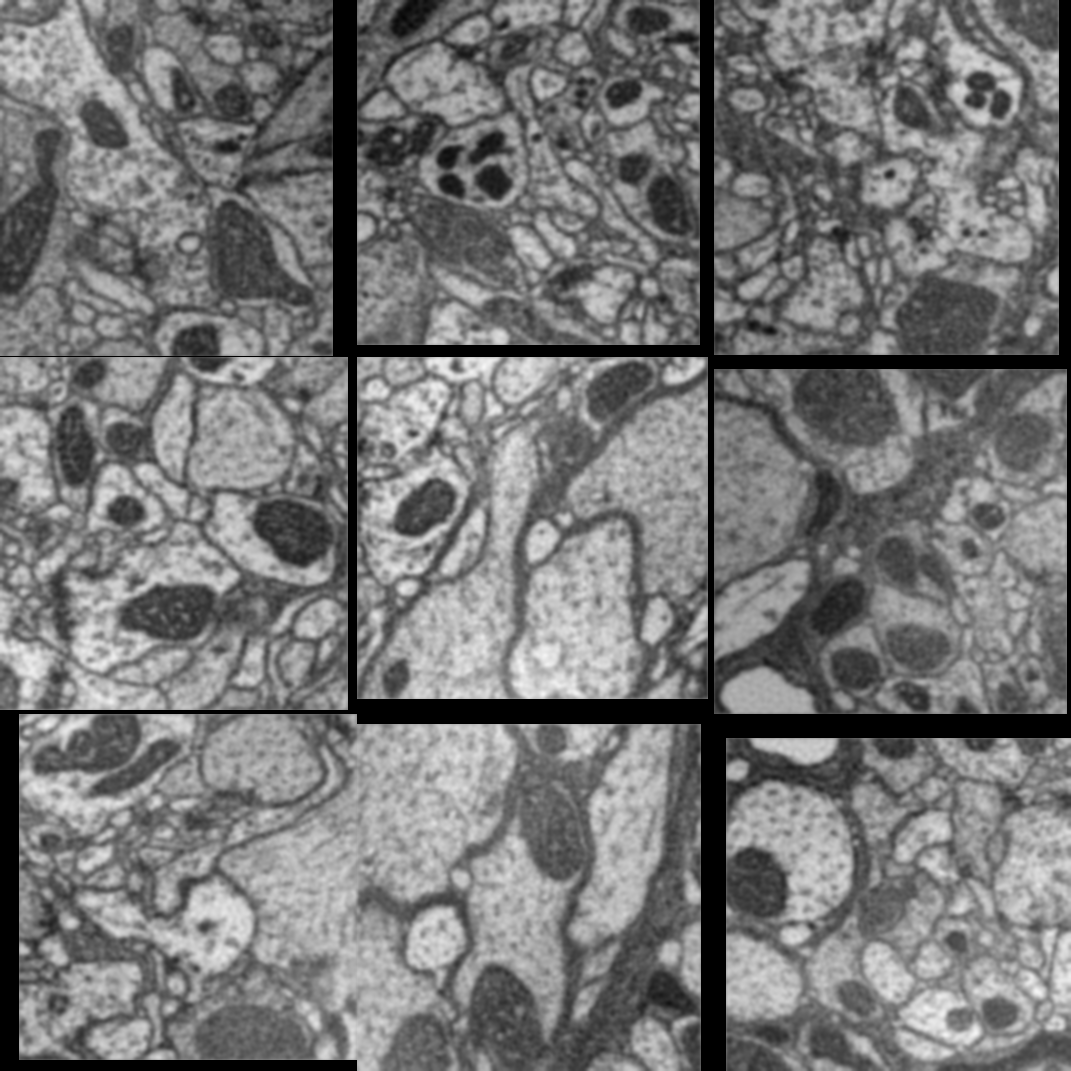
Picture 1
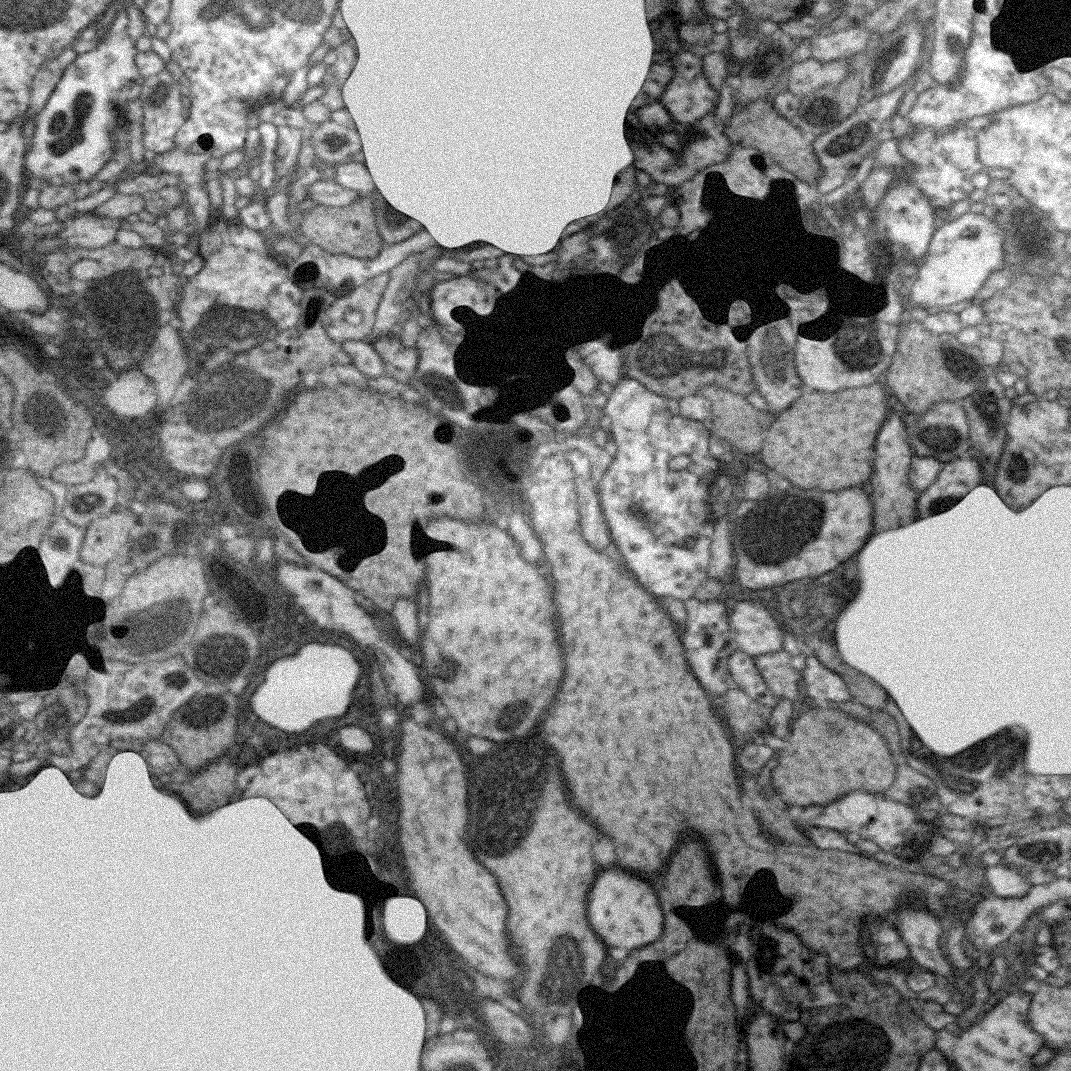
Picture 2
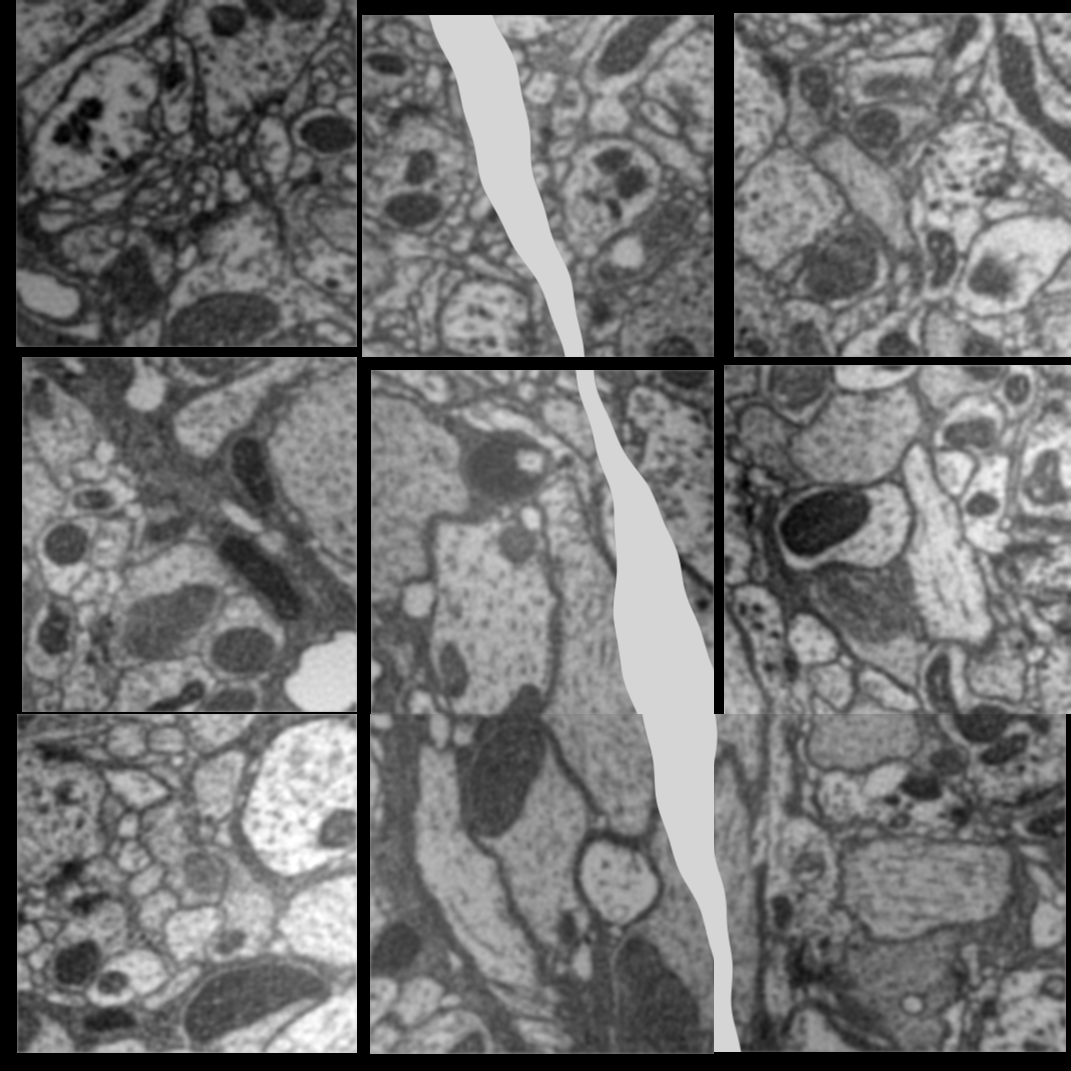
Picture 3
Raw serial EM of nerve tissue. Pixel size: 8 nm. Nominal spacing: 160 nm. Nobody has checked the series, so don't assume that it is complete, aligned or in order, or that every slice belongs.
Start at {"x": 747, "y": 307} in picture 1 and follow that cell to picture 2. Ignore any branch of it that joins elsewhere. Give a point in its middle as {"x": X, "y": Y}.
{"x": 350, "y": 317}

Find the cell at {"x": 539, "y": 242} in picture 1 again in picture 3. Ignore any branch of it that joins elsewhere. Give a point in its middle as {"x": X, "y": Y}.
{"x": 487, "y": 319}

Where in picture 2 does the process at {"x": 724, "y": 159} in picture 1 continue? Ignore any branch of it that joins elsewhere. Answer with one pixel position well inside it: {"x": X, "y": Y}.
{"x": 353, "y": 176}

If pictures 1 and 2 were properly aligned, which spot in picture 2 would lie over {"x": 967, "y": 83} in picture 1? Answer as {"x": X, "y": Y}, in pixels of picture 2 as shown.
{"x": 91, "y": 86}

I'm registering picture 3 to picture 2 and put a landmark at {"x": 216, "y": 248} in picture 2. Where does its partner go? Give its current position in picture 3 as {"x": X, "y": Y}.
{"x": 217, "y": 241}

